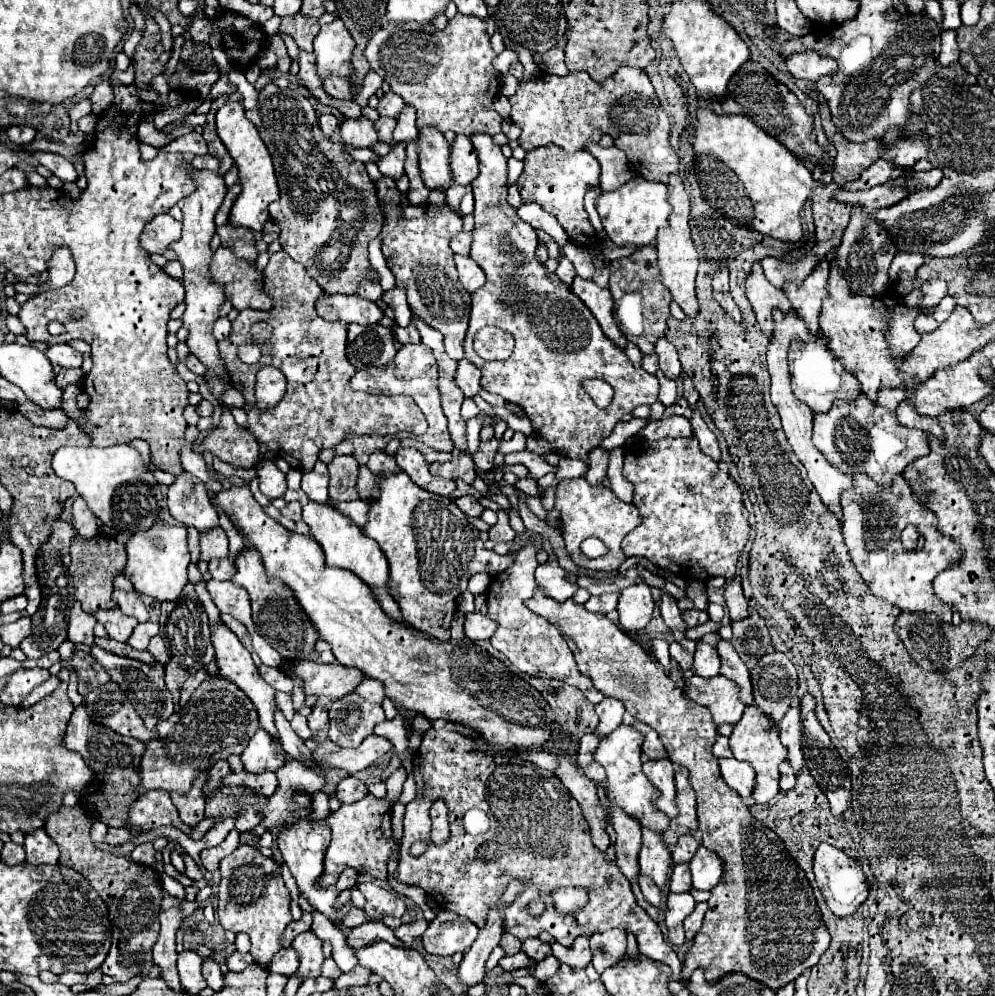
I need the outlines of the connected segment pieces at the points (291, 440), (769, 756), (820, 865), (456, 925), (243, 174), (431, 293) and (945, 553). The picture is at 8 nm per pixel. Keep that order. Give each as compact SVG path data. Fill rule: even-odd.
M278 251L270 255L264 275L266 291L270 293L274 307L266 313L254 309L240 311L232 321L230 335L218 343L232 383L246 399L244 411L248 415L248 431L260 443L264 443L276 457L286 459L290 467L310 471L322 449L336 447L348 435L396 435L398 431L410 431L414 435L426 433L428 423L412 397L386 397L350 389L350 379L357 369L346 357L346 325L340 321L324 321L316 313L314 303L324 291L300 263L292 261L284 251ZM258 321L272 325L272 337L270 341L260 343L260 363L246 365L238 359L236 347L252 343L250 327ZM264 365L274 365L286 373L288 391L274 409L258 411L254 407L254 379L256 371Z
M756 705L746 707L740 723L734 725L734 731L730 735L730 749L732 749L736 759L748 761L754 767L754 771L756 771L756 787L752 791L754 803L768 803L772 797L776 797L778 795L778 779L780 779L778 765L782 761L786 761L788 751L780 743L778 729L772 723L772 719L768 719Z
M822 843L814 855L814 875L816 875L816 883L830 907L830 911L838 917L848 917L852 915L860 903L866 901L868 897L868 881L866 881L866 875L862 871L862 867L858 865L858 861L850 859L844 851L828 845L828 843Z
M438 911L436 919L422 935L422 943L432 955L454 955L456 951L466 951L476 935L478 929L468 917L460 917L452 911Z
M226 103L224 107L218 109L216 129L218 129L218 137L222 139L230 157L236 161L236 167L240 173L240 185L242 185L242 191L232 205L228 223L236 227L248 227L252 231L262 231L266 219L270 217L268 205L278 199L278 185L276 185L276 175L274 175L270 153L268 153L266 145L262 143L256 127L244 117L242 103Z
M388 177L374 181L378 199L384 203L384 227L380 231L382 253L388 261L390 271L396 275L396 285L406 289L408 305L414 315L420 315L432 329L444 335L446 353L460 361L464 357L462 343L470 319L470 293L458 281L458 271L452 261L450 239L462 231L462 217L448 203L440 209L432 203L412 205L406 193L396 189L396 183Z
M856 475L852 479L852 491L844 491L842 495L840 523L844 543L852 555L852 563L876 597L886 599L900 609L930 611L943 623L951 623L952 609L936 599L932 581L940 571L946 571L958 563L964 553L952 537L938 531L936 515L918 501L902 475L898 475L888 487L878 487L878 483L868 479L868 475ZM906 525L916 525L924 537L924 545L920 549L908 551L902 545L900 531Z

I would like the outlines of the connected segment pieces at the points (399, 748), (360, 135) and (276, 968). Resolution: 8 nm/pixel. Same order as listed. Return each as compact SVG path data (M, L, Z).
M396 717L392 721L384 721L378 727L374 727L374 735L382 735L386 739L390 739L396 745L396 753L402 759L402 767L406 769L407 774L413 773L412 759L408 757L408 733L404 729L404 721L402 717Z
M366 117L344 119L340 123L340 135L346 145L354 145L354 147L372 147L378 141L374 123Z
M288 947L288 949L280 949L280 951L272 957L268 969L270 969L272 973L282 973L282 975L290 977L290 975L298 969L298 965L300 965L300 959L298 959L296 949L294 949L294 947Z

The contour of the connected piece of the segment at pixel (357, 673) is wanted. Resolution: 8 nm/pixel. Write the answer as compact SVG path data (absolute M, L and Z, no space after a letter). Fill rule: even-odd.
M308 659L296 661L294 675L304 681L306 695L328 695L330 699L342 699L366 679L360 669L346 665L322 665Z

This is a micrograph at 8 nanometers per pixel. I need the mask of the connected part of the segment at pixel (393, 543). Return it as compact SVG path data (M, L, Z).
M400 471L398 475L380 477L378 483L380 483L380 497L376 503L370 503L368 523L362 527L362 531L380 545L382 553L388 559L390 595L398 603L404 623L412 625L414 629L438 641L448 641L450 621L456 613L456 599L462 591L466 591L468 579L478 571L492 571L492 575L502 573L512 565L514 557L496 555L494 551L484 549L478 531L468 523L466 515L454 505L450 497L440 497L436 493L420 489L416 483L412 483L412 479L404 471Z

